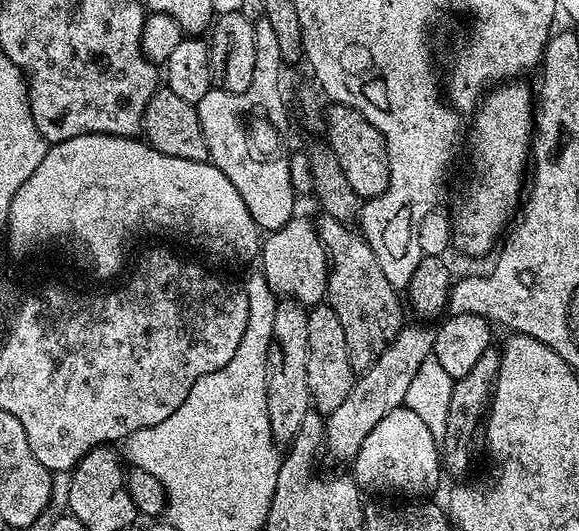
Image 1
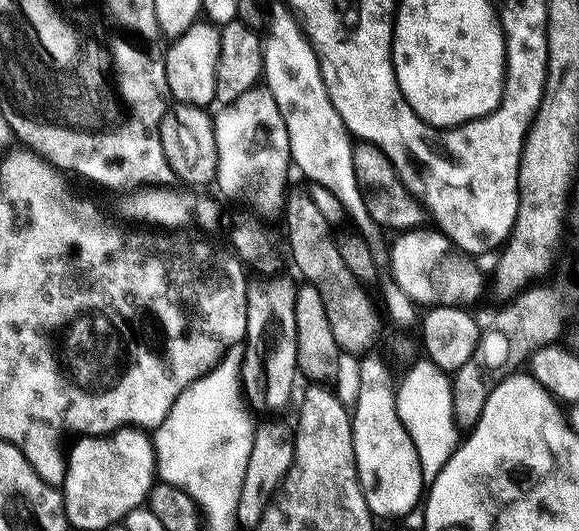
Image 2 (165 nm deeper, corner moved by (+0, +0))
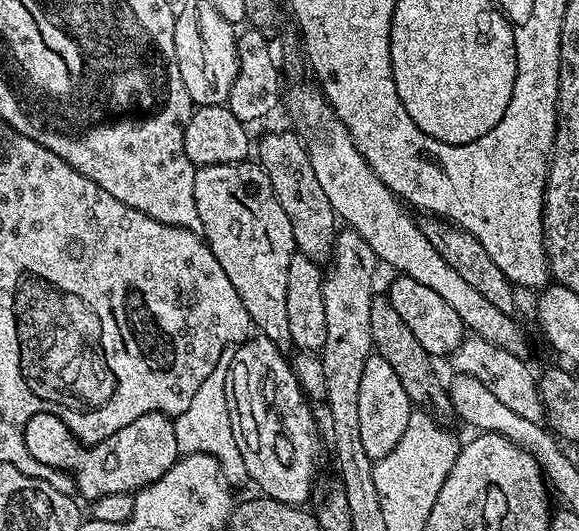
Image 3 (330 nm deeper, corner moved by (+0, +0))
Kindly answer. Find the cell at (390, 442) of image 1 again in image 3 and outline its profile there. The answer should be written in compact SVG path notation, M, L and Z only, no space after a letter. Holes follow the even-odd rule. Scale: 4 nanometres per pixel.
M369 356L366 370L362 370L362 390L358 390L358 426L362 426L362 446L366 446L366 454L373 462L398 446L413 410L406 390L402 390L402 382L398 382L398 374L394 374L394 366L390 366L386 358Z

